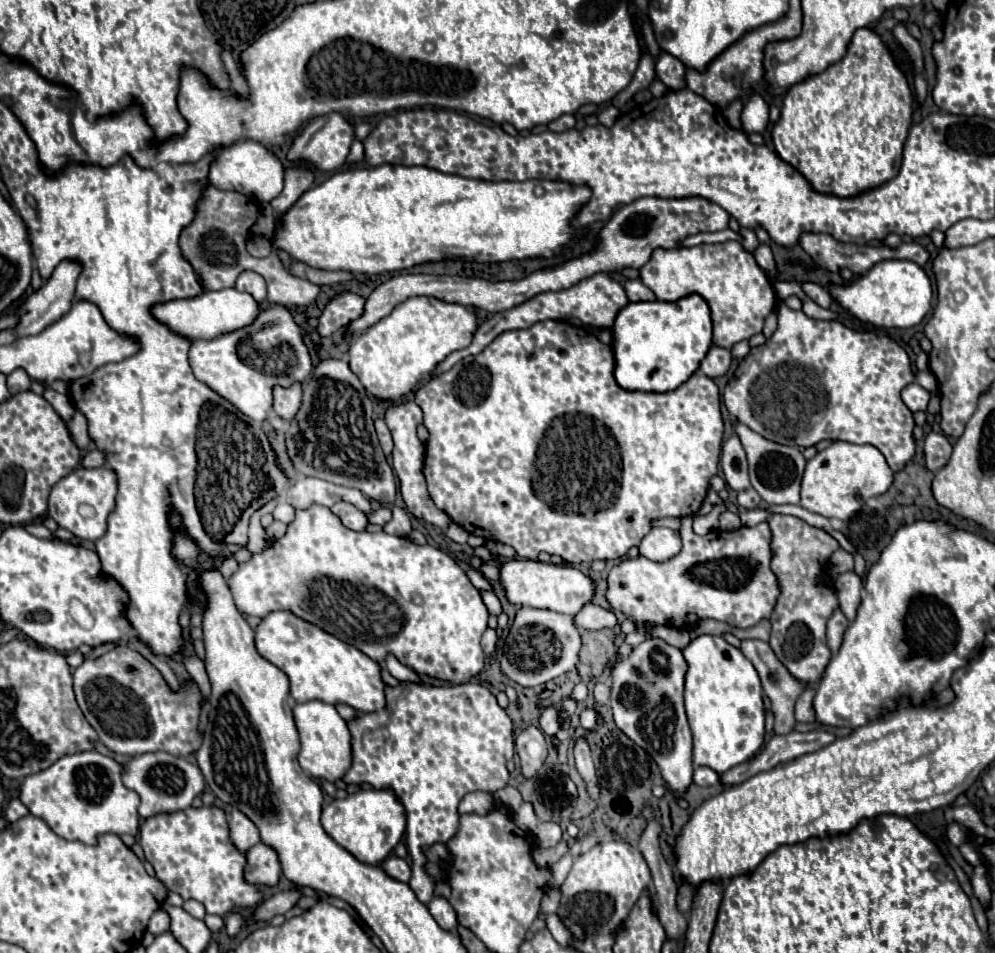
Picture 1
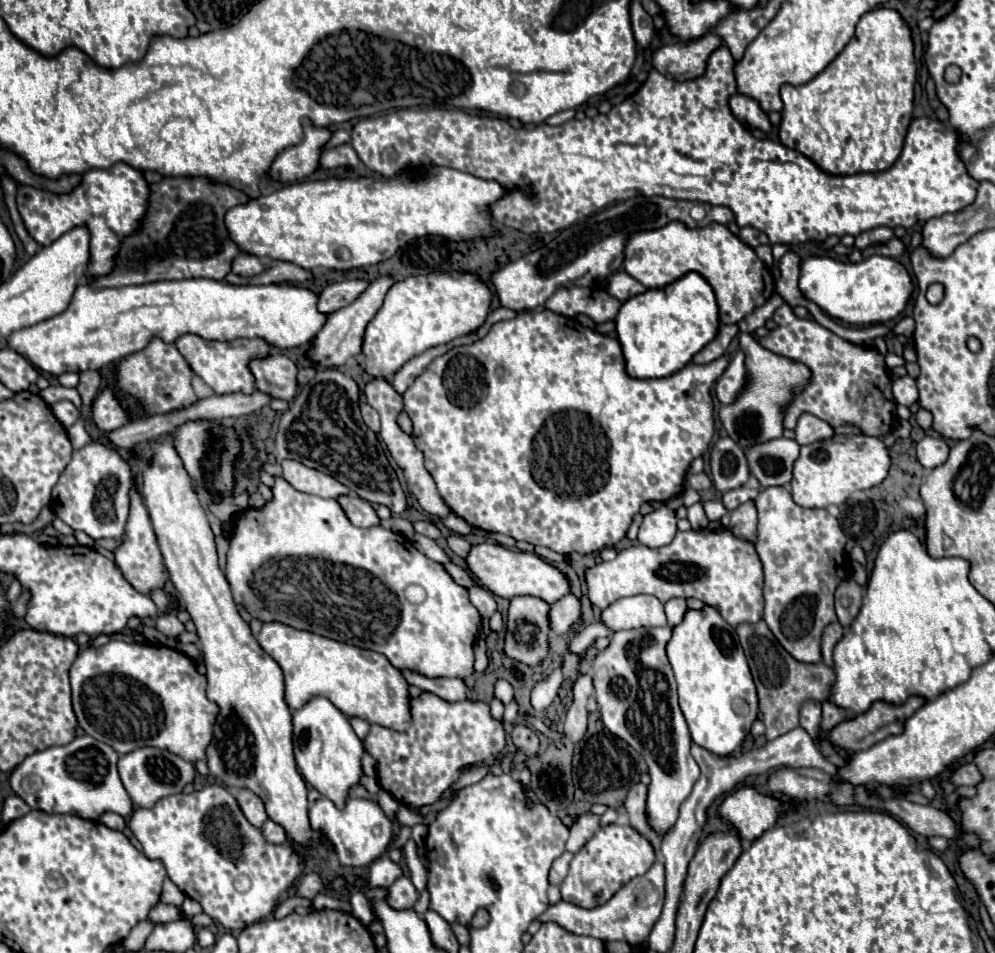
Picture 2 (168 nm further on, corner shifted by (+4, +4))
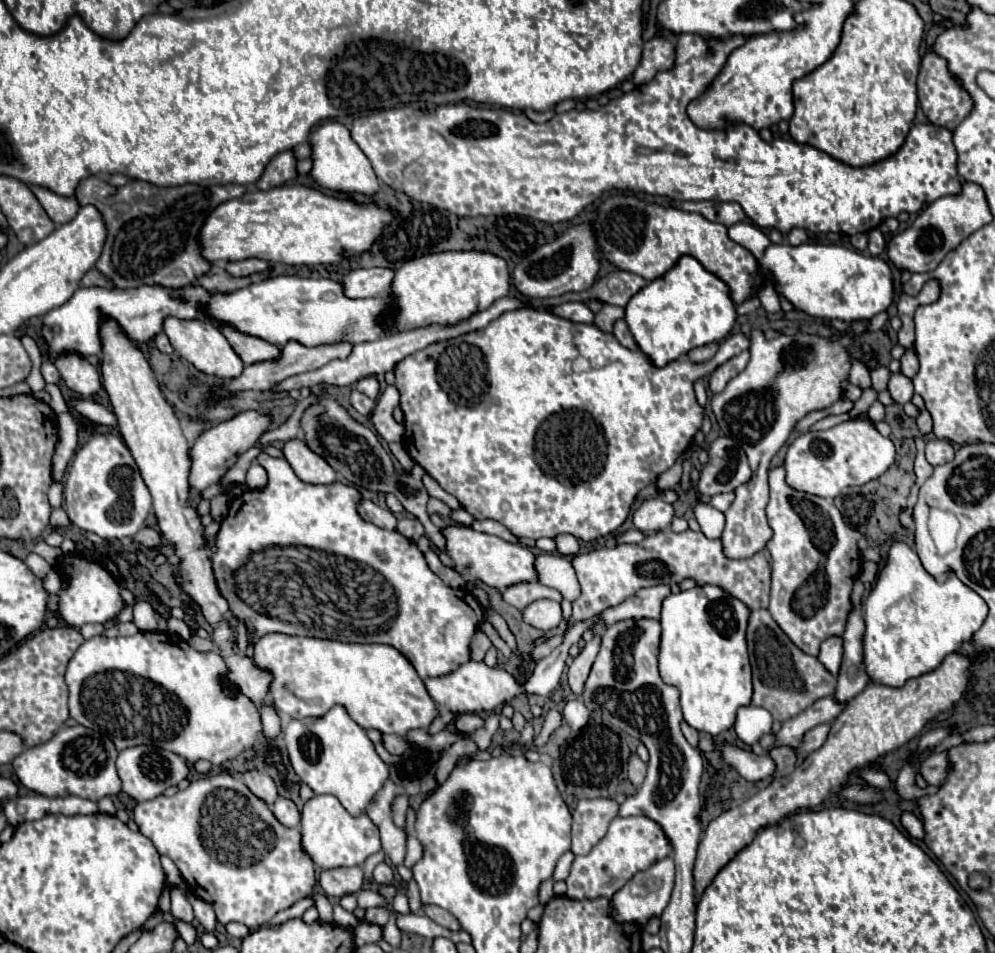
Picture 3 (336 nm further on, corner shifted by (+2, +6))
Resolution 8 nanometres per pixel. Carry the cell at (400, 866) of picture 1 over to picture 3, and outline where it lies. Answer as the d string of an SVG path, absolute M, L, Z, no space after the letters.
M380 862L376 868L374 868L374 880L378 884L390 884L394 880L394 872L392 872L392 866L386 864L386 862Z

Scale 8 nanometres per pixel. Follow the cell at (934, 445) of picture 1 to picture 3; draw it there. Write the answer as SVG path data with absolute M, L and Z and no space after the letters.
M930 438L926 442L926 460L932 466L940 466L946 464L954 458L954 448L948 440L938 440L938 438Z

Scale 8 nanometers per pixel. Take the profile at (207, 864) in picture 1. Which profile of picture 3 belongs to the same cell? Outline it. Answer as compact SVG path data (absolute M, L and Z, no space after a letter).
M206 776L174 796L158 796L148 802L138 802L134 808L134 822L140 832L154 842L156 850L178 866L190 892L214 908L222 926L240 922L250 930L262 928L280 910L290 908L314 888L314 862L302 848L300 828L286 830L286 826L274 818L270 808L234 776Z

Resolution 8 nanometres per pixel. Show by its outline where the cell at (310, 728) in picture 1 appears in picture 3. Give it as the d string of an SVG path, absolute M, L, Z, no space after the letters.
M344 706L330 708L320 718L290 720L284 728L284 746L290 766L314 794L332 794L354 816L366 812L366 806L388 778L388 766L378 758L374 744L348 714Z

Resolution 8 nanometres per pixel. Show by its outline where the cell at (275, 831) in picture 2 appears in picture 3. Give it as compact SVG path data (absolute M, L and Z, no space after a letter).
M278 798L272 806L272 814L278 818L280 824L284 824L286 828L296 828L300 824L300 812L296 808L296 804L290 798Z

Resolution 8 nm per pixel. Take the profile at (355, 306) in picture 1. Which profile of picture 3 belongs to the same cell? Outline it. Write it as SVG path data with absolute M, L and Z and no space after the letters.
M388 268L354 270L342 278L342 290L348 298L372 298L388 292L394 272Z

